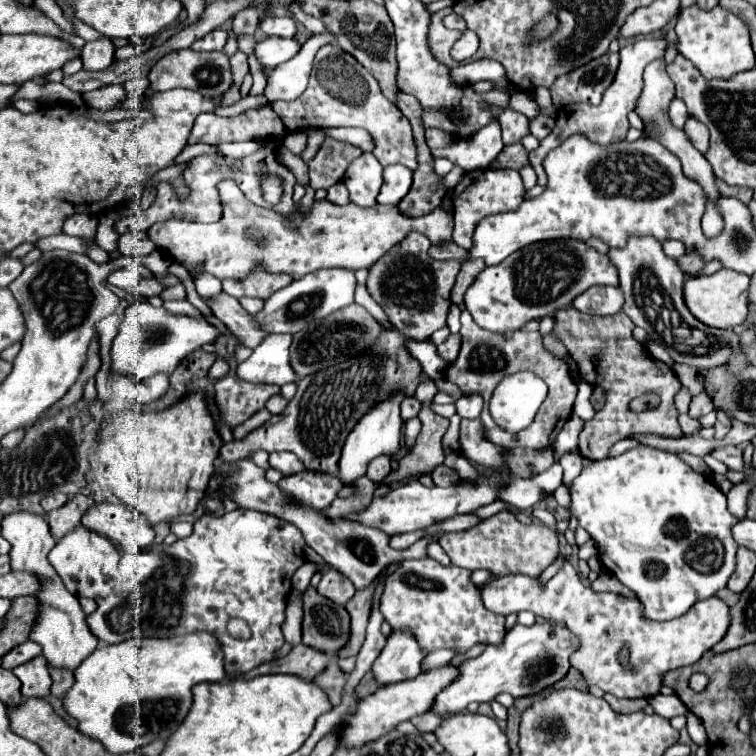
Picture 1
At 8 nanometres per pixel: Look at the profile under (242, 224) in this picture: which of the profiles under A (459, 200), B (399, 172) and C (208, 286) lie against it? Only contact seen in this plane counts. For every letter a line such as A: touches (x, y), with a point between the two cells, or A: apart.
A: touches (453, 226)
B: touches (386, 204)
C: touches (207, 273)

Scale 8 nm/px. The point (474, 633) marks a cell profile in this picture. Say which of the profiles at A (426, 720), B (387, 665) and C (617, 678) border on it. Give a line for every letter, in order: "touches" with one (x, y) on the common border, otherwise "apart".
A: apart
B: touches (413, 638)
C: touches (488, 608)

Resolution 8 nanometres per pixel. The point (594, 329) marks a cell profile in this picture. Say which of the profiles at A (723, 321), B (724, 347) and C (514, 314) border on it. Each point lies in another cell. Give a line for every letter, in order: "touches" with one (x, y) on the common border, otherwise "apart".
A: apart
B: touches (628, 317)
C: touches (561, 308)

